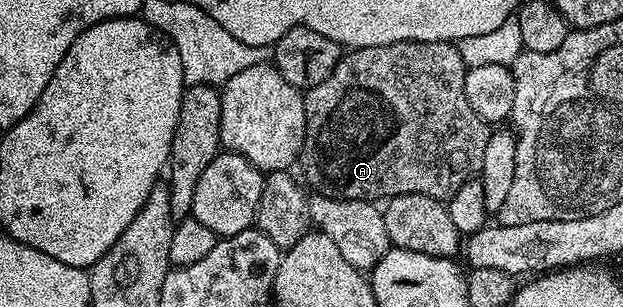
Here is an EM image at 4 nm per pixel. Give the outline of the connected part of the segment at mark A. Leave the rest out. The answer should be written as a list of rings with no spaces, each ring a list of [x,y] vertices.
[[[404,39],[400,43],[376,45],[375,47],[355,47],[347,50],[339,58],[336,69],[332,69],[332,73],[328,73],[328,77],[324,77],[324,81],[320,81],[320,85],[309,88],[304,95],[306,136],[300,156],[300,168],[302,167],[303,173],[306,174],[305,182],[311,188],[314,186],[313,190],[317,194],[334,195],[337,199],[382,201],[391,195],[427,195],[433,199],[449,201],[456,193],[456,189],[460,189],[460,185],[464,185],[481,172],[484,149],[488,146],[492,134],[491,128],[472,110],[472,105],[468,105],[468,97],[464,93],[464,77],[467,70],[468,68],[453,42],[428,41],[421,43]]]

